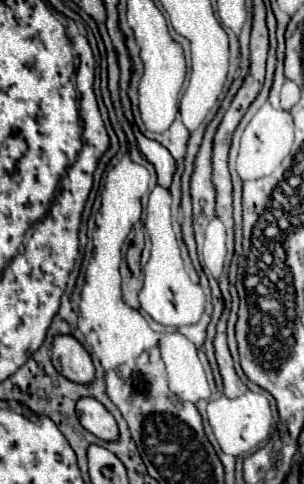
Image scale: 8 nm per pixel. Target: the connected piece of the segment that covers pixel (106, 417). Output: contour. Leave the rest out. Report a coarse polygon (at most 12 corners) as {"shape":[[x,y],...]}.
{"shape":[[80,397],[84,429],[104,441],[118,439],[112,413],[94,397]]}

